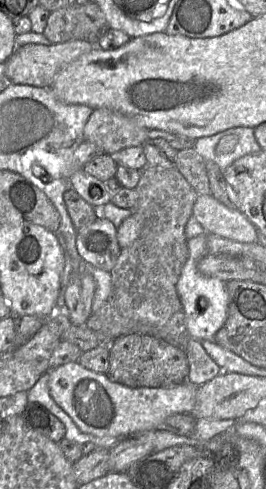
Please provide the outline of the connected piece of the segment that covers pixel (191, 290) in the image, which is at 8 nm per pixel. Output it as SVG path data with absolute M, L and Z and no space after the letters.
M207 232L187 240L188 257L177 282L177 293L185 314L187 333L196 340L214 341L217 331L223 326L228 314L229 293L227 282L201 274L198 262L208 255Z

